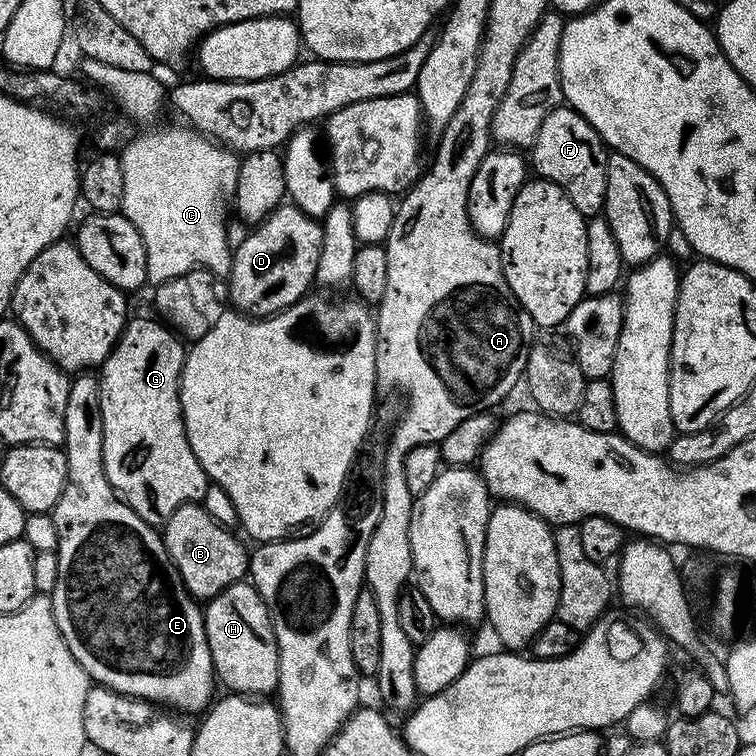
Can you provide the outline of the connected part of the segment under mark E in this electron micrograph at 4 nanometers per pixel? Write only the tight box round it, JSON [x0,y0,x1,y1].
[50,374,214,713]

